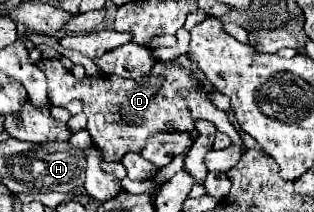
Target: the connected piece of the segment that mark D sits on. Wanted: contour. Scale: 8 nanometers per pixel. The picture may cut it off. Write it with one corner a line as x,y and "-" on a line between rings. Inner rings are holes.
46,61
40,69
48,77
48,97
52,105
66,105
72,99
80,99
84,103
84,113
88,117
86,129
90,131
92,141
102,149
104,161
120,161
122,155
130,151
140,153
154,131
192,131
194,119
218,119
218,127
230,127
230,133
236,135
228,115
192,91
196,83
190,81
178,63
158,61
142,79
104,75
100,79
86,77
78,81
66,67
62,67
62,63
54,61
-
178,89
188,89
188,99
184,99

